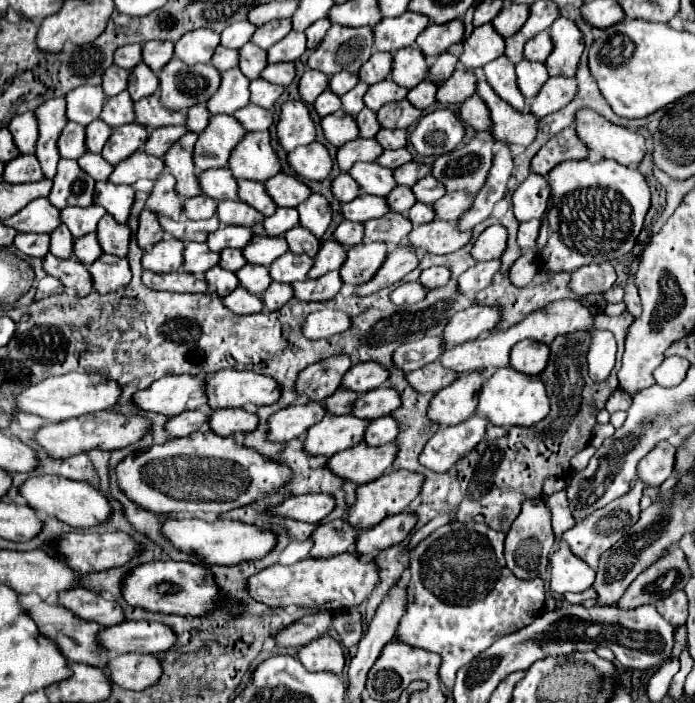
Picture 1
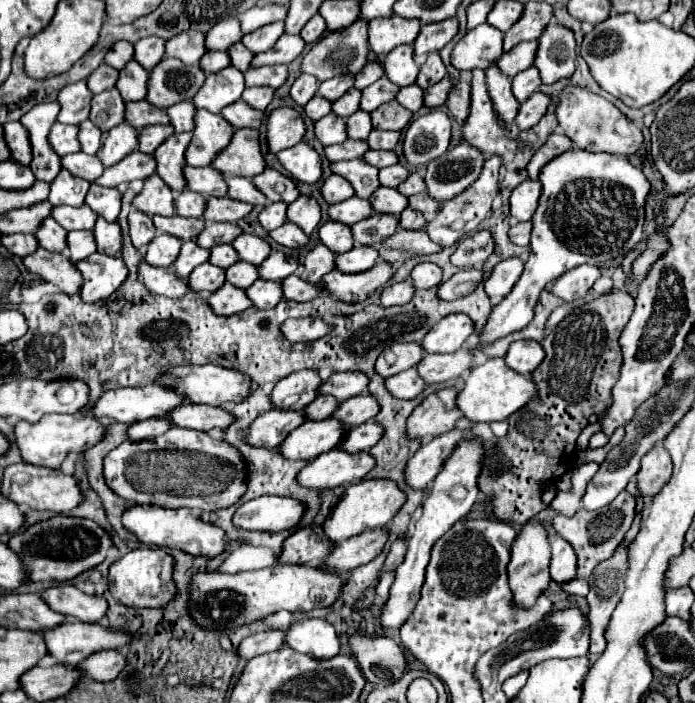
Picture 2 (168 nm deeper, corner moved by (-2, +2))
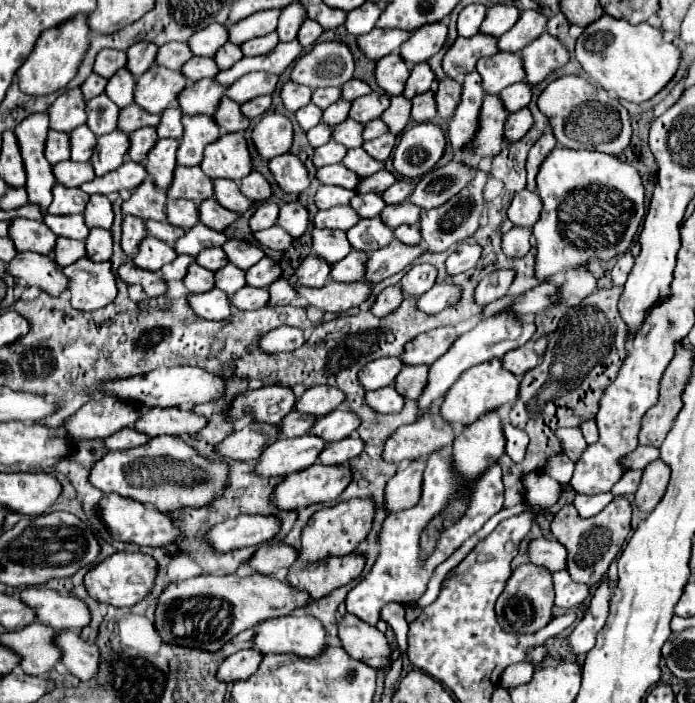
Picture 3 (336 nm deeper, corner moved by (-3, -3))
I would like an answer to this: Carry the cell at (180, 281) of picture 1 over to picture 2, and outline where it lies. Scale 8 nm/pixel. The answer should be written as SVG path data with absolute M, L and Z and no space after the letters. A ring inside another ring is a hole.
M141 262L139 276L151 292L161 294L161 296L181 298L181 296L189 294L189 290L191 290L187 280L181 280L179 276L175 276L173 268L157 268L157 266L151 266L147 262Z

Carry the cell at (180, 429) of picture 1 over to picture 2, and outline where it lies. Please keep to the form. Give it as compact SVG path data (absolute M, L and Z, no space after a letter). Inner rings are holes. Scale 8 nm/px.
M147 418L147 420L135 422L129 428L129 438L135 442L153 440L153 438L165 434L169 428L173 428L173 424L169 424L169 420L165 420L165 418Z

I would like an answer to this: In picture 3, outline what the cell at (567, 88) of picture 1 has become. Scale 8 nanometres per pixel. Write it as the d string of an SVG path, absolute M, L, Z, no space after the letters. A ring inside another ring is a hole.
M520 109L518 113L510 113L504 125L504 139L508 143L520 141L522 135L526 135L526 131L532 127L532 113L530 109Z

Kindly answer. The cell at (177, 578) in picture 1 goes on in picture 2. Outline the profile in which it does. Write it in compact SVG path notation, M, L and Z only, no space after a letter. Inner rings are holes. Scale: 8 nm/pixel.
M145 546L125 554L109 568L109 590L125 606L131 608L165 608L177 594L173 580L173 556L165 550L147 550Z

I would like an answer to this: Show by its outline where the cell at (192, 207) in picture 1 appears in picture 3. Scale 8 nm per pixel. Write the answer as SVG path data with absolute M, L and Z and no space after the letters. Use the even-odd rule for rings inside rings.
M168 199L166 201L166 221L170 225L190 229L194 223L198 223L196 203L188 199Z

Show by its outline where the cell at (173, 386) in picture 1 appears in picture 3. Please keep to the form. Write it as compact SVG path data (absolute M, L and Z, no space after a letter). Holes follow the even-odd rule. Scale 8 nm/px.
M102 397L100 401L92 399L82 405L64 421L64 429L72 441L104 439L122 427L130 427L136 419L138 413L132 405L114 397Z

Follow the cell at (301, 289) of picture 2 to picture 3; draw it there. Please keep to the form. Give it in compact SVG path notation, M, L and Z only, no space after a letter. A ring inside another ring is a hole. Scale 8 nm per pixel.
M278 279L274 281L274 285L268 285L268 293L270 293L270 307L276 305L288 305L290 301L296 299L296 289L286 281L286 279Z

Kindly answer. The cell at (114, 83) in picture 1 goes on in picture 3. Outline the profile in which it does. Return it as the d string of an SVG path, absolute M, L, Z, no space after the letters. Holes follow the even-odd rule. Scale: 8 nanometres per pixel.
M92 73L84 83L82 83L82 95L84 95L84 99L86 101L90 101L92 97L96 97L96 95L100 95L100 93L104 93L104 89L106 89L106 79L104 77L100 77L100 75L96 75L96 73Z

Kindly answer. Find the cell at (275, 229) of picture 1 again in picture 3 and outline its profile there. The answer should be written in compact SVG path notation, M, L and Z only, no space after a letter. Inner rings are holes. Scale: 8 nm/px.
M262 203L256 207L254 215L250 217L250 229L252 231L262 231L272 225L276 225L278 219L278 205L274 203Z

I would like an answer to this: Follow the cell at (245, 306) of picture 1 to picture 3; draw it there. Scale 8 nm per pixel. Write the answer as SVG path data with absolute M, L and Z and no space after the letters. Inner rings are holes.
M210 289L206 293L190 293L188 295L188 305L194 309L194 313L202 319L212 319L212 321L222 321L224 317L230 317L230 299L226 293L220 289Z

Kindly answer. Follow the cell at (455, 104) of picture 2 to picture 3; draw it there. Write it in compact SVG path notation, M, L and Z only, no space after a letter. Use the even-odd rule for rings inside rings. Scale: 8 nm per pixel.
M444 77L438 81L438 89L434 93L436 99L436 109L438 115L442 119L450 119L454 115L454 107L460 101L460 93L462 93L462 85L450 77Z

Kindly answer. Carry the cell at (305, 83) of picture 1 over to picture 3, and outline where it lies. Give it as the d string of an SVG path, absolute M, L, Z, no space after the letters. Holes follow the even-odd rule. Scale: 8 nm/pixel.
M284 83L282 91L280 91L280 97L282 97L282 103L288 111L296 113L300 107L308 105L310 103L310 97L312 97L312 91L306 87L306 85L298 85L298 83Z

